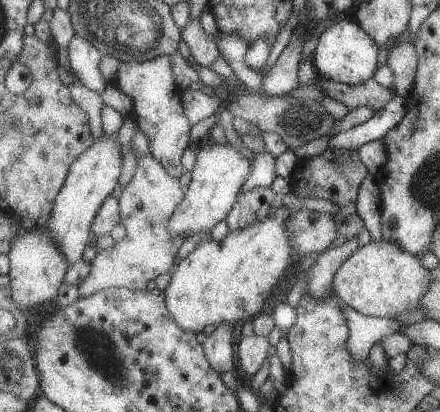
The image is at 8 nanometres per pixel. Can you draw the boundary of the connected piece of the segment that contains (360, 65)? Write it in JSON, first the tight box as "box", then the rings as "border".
{"box":[313,16,381,86],"border":[[[340,16],[332,26],[319,35],[318,46],[313,51],[313,62],[322,78],[356,86],[367,82],[377,73],[381,54],[378,43],[363,26]]]}

